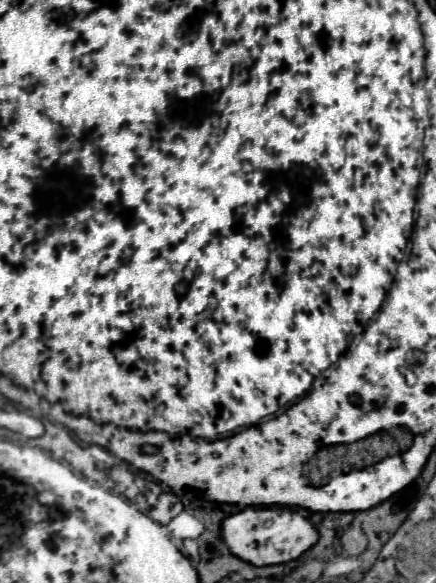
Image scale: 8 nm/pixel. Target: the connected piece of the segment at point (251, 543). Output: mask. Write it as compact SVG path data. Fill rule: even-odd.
M248 507L236 515L230 515L220 523L220 535L224 545L236 557L256 567L278 565L298 559L318 541L318 531L304 515L282 507Z

